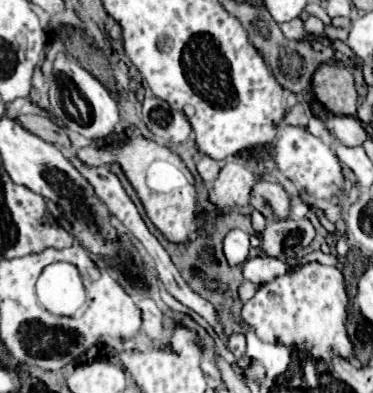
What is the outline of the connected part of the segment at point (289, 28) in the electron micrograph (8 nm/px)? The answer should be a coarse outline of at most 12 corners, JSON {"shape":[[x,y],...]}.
{"shape":[[300,19],[282,23],[286,39],[304,41],[308,31]]}

